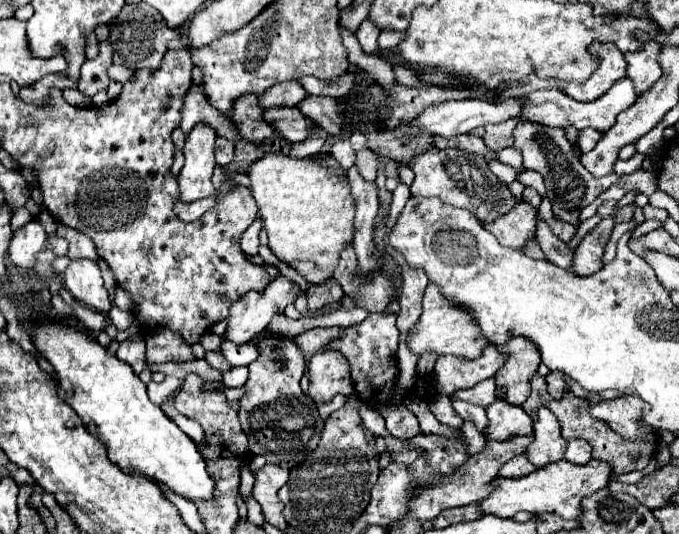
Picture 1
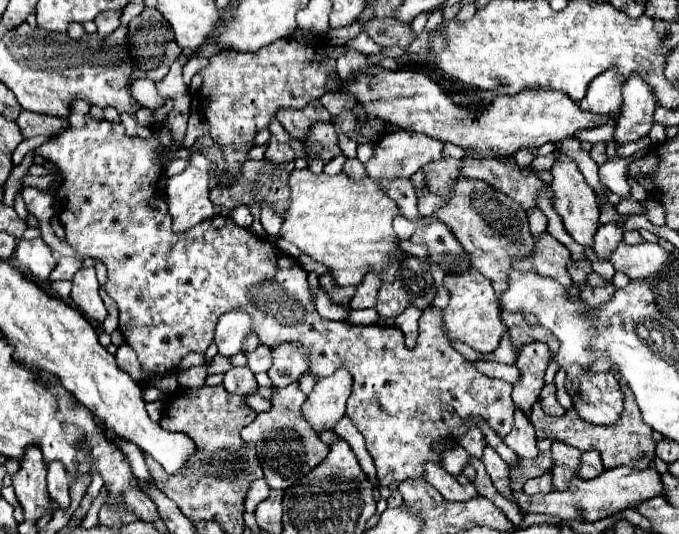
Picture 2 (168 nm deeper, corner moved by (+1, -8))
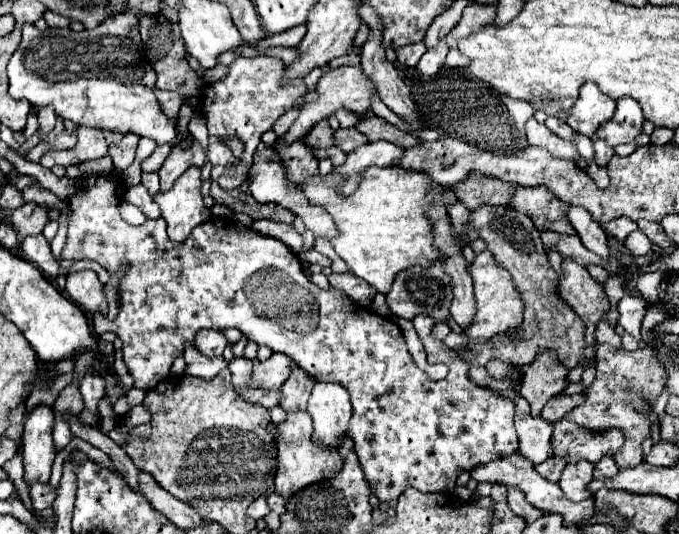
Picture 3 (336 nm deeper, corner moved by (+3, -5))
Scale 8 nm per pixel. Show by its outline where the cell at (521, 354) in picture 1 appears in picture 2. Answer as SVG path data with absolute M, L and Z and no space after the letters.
M529 343L521 349L521 353L517 357L517 367L521 369L523 377L519 383L515 383L513 403L519 409L523 409L523 413L527 417L545 385L543 375L549 365L549 359L551 359L551 351L549 351L547 343Z

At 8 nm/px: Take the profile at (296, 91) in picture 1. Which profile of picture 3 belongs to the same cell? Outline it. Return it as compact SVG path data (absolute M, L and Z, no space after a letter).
M321 120L307 132L307 136L303 136L303 142L311 148L329 148L329 146L333 146L331 134L333 134L333 130L331 130L329 122Z

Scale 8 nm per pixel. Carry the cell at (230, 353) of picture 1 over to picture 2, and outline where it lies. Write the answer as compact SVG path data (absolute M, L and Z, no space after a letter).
M259 345L255 351L247 353L247 359L249 359L249 369L253 373L259 373L259 371L269 371L271 363L273 363L273 357L271 357L271 349L265 347L265 345Z

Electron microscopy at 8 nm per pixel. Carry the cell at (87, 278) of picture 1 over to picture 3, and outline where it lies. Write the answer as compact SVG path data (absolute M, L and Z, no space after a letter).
M81 270L81 272L69 272L67 274L67 294L71 300L83 308L85 312L101 312L107 314L107 300L103 296L103 284L97 280L97 274L93 270Z

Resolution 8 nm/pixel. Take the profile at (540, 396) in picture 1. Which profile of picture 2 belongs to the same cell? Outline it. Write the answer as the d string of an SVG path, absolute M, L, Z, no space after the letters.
M613 367L613 369L615 370L614 376L624 395L624 409L623 413L621 413L621 421L617 421L617 425L589 425L589 421L581 421L581 417L577 417L577 413L573 413L571 409L569 409L563 417L549 417L549 415L545 415L545 413L541 411L541 405L539 405L539 403L535 403L533 413L531 413L529 419L531 419L531 423L535 425L535 431L537 431L537 437L539 437L539 439L553 437L553 439L557 439L557 441L561 441L561 443L567 443L567 445L571 445L571 447L577 447L579 451L597 449L597 451L601 453L603 465L605 465L607 469L613 469L613 467L619 467L619 465L627 465L627 467L631 467L631 469L647 469L649 463L651 463L656 456L655 450L657 443L651 439L653 429L649 429L649 425L645 425L645 423L641 421L641 411L637 409L637 403L632 391L624 379L619 376L616 368Z

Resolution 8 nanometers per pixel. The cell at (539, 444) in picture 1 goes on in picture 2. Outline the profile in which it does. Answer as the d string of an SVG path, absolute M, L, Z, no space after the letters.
M553 443L553 461L555 467L551 469L553 473L553 485L555 489L569 489L569 481L577 475L577 465L579 465L581 451L573 449L571 445Z

